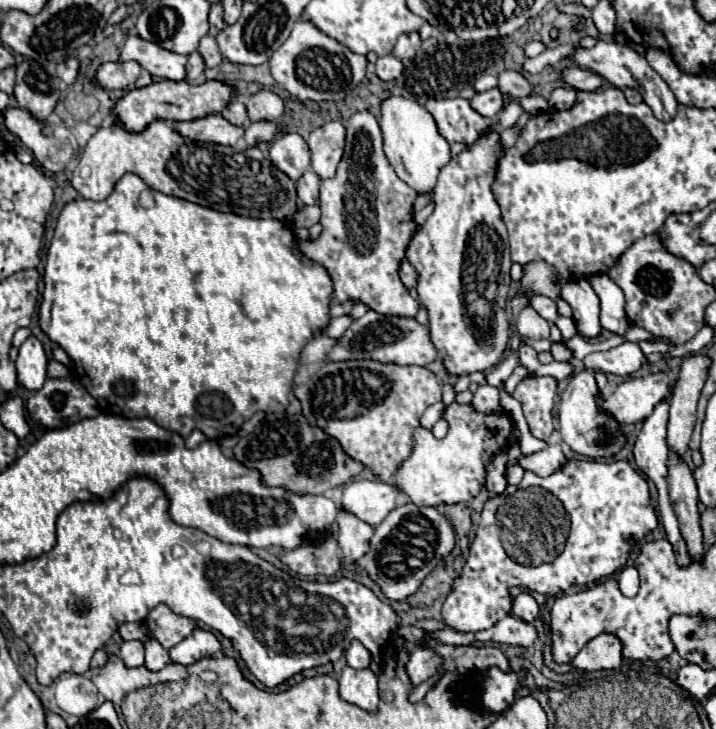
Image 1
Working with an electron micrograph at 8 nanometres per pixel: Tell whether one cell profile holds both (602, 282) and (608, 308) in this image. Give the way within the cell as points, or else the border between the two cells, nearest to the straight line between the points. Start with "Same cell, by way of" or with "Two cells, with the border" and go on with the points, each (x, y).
Same cell, by way of (610, 294)

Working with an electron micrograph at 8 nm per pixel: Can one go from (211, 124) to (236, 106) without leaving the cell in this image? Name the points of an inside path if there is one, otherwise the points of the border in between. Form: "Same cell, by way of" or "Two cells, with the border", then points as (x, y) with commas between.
Two cells, with the border (221, 113), (222, 117), (225, 117), (230, 123), (239, 126), (245, 126)

